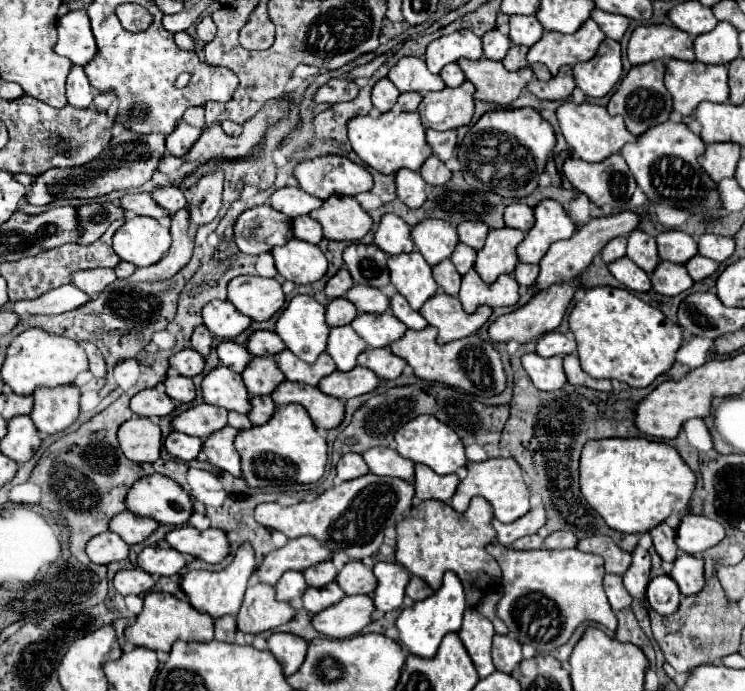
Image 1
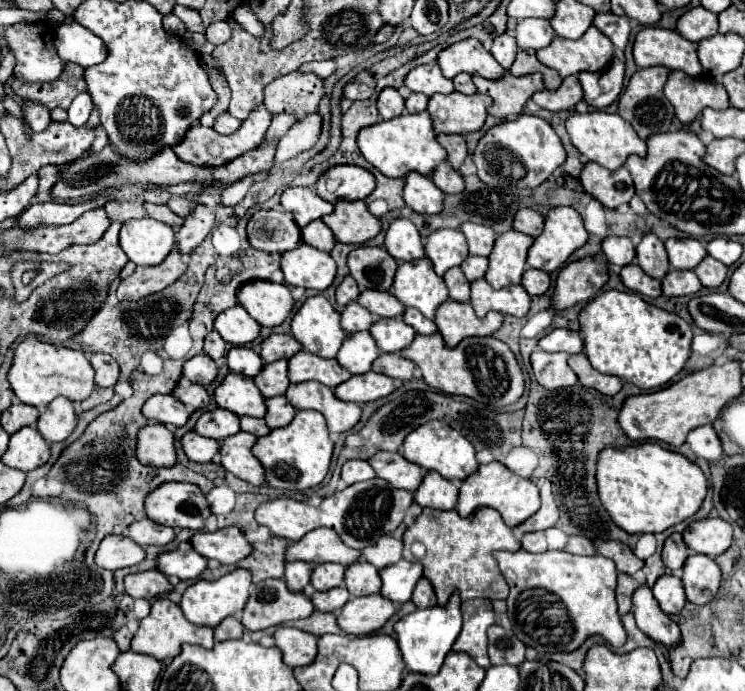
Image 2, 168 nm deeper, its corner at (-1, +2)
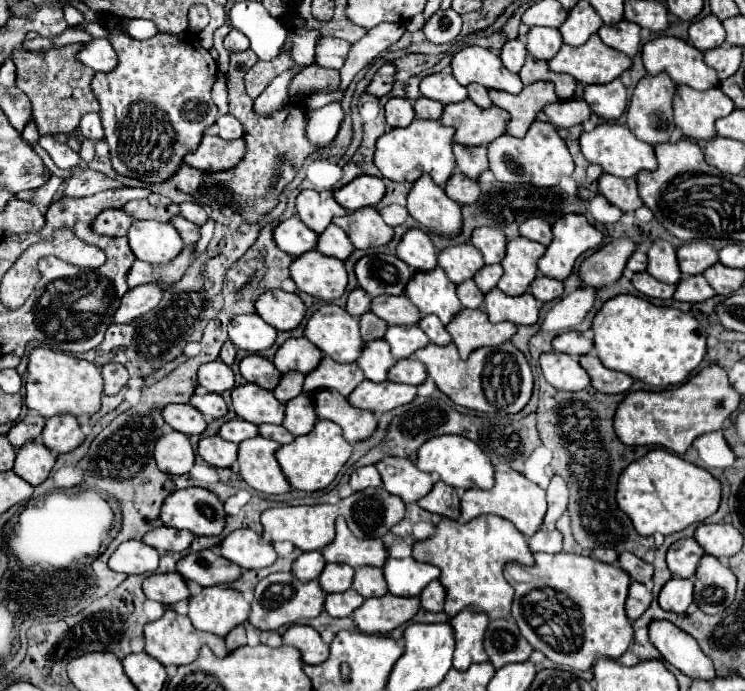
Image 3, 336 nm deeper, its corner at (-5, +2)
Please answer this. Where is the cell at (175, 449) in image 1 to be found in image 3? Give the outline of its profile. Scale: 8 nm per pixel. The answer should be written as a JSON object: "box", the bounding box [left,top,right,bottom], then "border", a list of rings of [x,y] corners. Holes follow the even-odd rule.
{"box":[199,436,237,468],"border":[[[221,436],[203,438],[199,442],[199,456],[215,468],[231,468],[237,460],[237,444],[227,442]]]}

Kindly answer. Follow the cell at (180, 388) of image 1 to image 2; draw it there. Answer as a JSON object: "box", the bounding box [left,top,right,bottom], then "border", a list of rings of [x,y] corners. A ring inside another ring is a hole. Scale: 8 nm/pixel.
{"box":[173,384,209,408],"border":[[[201,384],[175,386],[173,396],[177,400],[181,400],[185,406],[191,406],[191,408],[205,408],[209,404],[209,394]]]}

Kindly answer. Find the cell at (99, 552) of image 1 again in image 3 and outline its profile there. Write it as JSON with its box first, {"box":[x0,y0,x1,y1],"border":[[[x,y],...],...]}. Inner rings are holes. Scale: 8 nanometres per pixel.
{"box":[109,540,159,574],"border":[[[141,540],[123,542],[109,558],[109,568],[123,574],[151,574],[159,566],[159,552]]]}

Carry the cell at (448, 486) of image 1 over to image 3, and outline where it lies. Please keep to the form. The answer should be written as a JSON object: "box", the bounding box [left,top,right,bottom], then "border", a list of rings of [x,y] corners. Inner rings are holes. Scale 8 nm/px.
{"box":[419,482,459,520],"border":[[[435,482],[433,490],[419,500],[419,506],[427,512],[433,512],[451,520],[459,520],[459,494],[455,488],[443,482]]]}

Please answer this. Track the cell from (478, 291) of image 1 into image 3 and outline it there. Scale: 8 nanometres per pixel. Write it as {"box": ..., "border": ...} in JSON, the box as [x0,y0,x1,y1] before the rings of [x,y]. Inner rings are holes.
{"box":[485,288,539,326],"border":[[[495,288],[485,296],[485,312],[493,324],[509,320],[517,326],[531,326],[539,320],[537,300],[529,292],[523,296],[507,296]]]}

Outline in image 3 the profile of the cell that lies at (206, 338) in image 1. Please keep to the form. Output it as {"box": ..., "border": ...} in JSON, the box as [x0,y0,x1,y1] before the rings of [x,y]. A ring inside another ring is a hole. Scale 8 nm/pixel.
{"box":[221,340,237,366],"border":[[[229,340],[229,342],[225,342],[223,344],[223,348],[221,348],[221,360],[227,364],[227,366],[231,366],[233,362],[235,362],[235,356],[237,356],[237,348],[233,346],[233,342]]]}

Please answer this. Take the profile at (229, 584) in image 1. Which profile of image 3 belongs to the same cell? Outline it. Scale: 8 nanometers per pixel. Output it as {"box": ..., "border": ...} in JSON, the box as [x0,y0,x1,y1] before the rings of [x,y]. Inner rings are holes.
{"box":[189,586,249,638],"border":[[[223,586],[203,588],[197,596],[189,598],[189,618],[197,630],[205,630],[205,632],[225,638],[227,632],[231,632],[235,626],[243,624],[247,620],[247,616],[249,616],[249,602],[243,598],[241,592],[237,592],[233,588],[223,588]]]}

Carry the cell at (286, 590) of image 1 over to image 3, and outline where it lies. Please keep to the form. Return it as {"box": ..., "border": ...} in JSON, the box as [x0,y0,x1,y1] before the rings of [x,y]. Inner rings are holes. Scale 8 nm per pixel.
{"box":[293,552,327,582],"border":[[[303,552],[293,566],[293,574],[301,580],[301,582],[309,582],[309,580],[317,580],[319,574],[323,572],[323,566],[327,562],[323,560],[321,552]]]}

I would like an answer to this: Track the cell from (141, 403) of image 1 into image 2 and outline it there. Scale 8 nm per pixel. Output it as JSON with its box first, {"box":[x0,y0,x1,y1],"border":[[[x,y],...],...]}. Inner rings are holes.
{"box":[141,394,189,426],"border":[[[155,394],[143,404],[141,410],[147,420],[169,426],[183,426],[189,418],[189,412],[173,394]]]}

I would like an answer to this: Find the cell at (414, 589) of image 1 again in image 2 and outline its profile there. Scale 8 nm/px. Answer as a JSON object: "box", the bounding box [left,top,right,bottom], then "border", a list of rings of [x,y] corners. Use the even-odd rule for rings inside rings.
{"box":[411,578,437,608],"border":[[[421,578],[421,580],[417,582],[411,600],[415,602],[417,608],[427,608],[427,606],[431,606],[431,604],[437,602],[435,592],[433,592],[433,586],[431,586],[431,582],[429,582],[427,578]]]}

